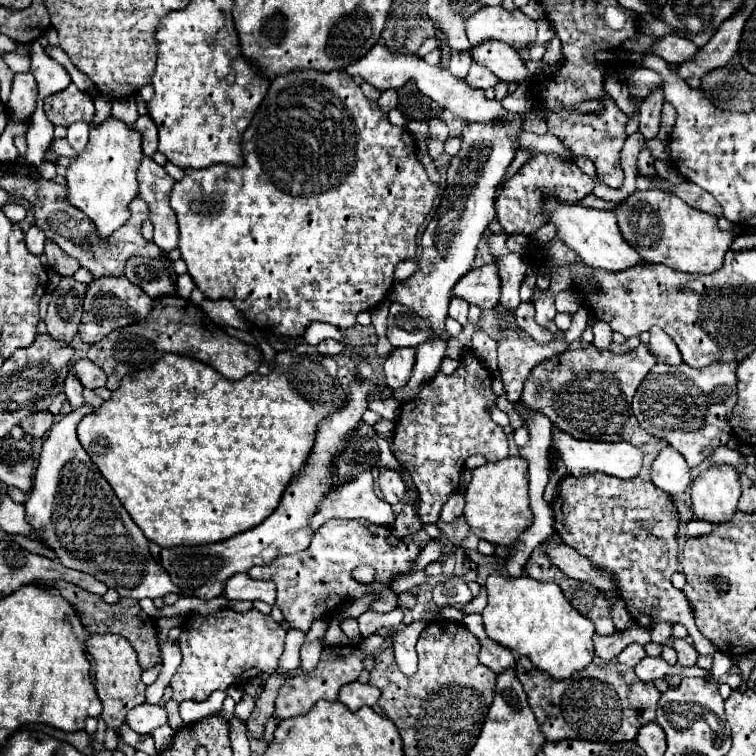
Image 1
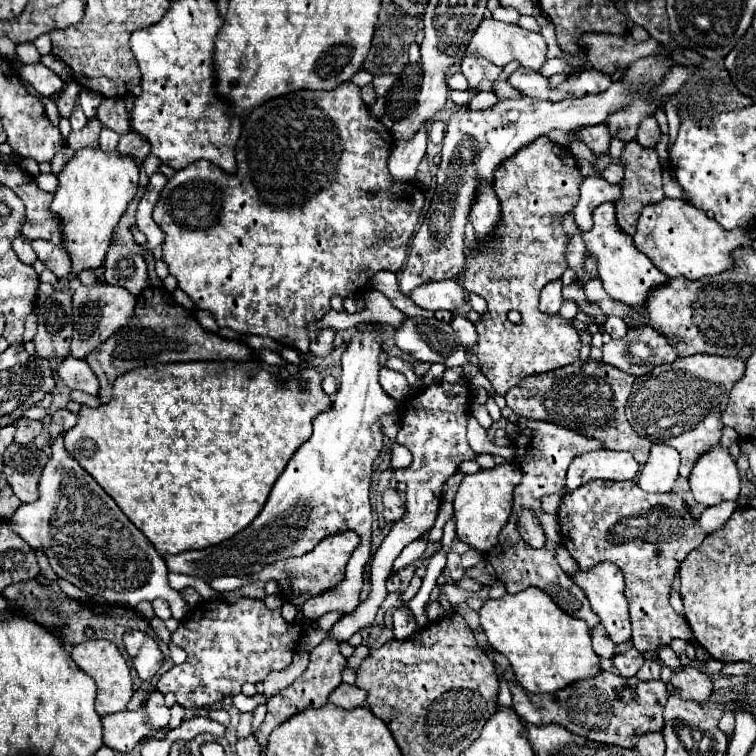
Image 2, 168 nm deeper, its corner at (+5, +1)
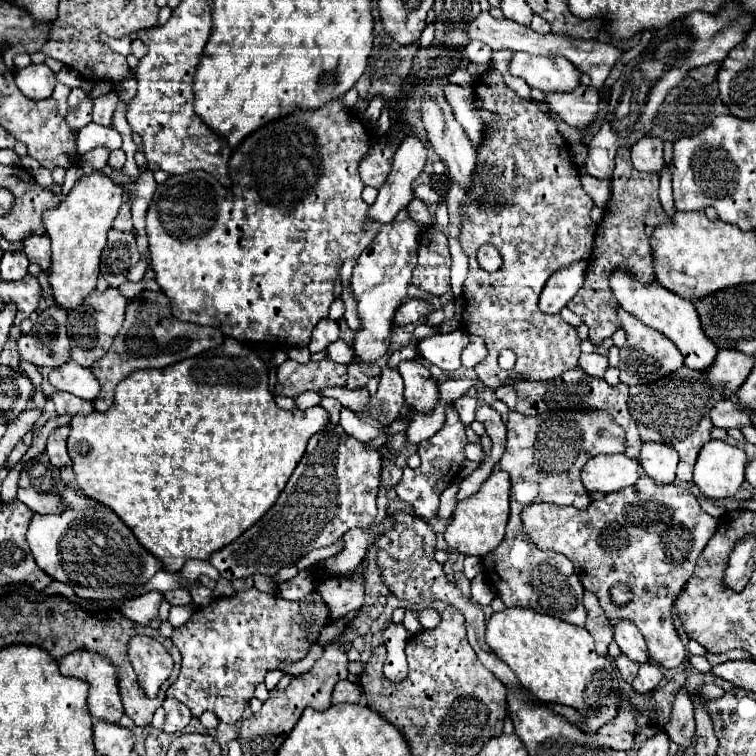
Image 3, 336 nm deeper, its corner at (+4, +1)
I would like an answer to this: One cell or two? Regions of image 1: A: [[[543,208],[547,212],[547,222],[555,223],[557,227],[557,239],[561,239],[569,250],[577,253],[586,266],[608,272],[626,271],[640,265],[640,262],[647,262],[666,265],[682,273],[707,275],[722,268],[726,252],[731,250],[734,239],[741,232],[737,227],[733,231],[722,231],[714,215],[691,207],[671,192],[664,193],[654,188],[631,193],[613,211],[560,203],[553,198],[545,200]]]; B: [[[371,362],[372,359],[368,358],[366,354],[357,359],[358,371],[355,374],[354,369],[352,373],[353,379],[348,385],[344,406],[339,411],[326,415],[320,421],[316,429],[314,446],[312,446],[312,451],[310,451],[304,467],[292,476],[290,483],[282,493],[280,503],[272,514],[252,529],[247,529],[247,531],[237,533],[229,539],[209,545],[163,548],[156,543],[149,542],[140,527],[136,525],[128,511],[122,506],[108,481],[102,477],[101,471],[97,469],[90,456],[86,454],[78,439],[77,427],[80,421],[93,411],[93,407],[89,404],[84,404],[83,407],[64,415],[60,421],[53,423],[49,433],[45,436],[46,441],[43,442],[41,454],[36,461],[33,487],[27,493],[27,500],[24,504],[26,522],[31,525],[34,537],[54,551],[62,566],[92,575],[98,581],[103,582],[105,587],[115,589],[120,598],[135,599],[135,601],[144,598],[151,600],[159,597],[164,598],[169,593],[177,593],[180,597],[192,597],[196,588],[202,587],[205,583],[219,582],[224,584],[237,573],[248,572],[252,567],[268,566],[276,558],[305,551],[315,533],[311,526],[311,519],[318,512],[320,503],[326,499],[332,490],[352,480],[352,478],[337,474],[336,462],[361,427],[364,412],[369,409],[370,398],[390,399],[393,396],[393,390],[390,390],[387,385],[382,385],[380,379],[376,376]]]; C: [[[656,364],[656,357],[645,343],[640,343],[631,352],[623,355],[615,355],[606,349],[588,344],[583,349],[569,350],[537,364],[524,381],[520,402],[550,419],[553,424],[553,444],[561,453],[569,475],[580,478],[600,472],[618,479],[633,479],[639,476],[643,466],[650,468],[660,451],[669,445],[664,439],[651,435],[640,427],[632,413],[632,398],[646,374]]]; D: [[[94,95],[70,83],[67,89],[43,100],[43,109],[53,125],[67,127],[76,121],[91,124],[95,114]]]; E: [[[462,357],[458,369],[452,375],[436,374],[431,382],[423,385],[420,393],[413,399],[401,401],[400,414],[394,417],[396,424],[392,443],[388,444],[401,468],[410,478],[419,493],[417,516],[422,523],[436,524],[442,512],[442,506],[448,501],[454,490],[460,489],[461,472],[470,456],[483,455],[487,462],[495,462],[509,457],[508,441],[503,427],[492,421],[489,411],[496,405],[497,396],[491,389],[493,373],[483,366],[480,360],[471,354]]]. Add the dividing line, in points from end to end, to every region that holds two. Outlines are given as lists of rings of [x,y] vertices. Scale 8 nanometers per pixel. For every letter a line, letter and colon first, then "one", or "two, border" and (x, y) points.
A: two, border (613, 211), (621, 235), (643, 261)
B: two, border (149, 542), (148, 550), (151, 556), (179, 588), (182, 596)
C: two, border (553, 426), (582, 440), (631, 443), (642, 452), (643, 465)
D: one
E: one

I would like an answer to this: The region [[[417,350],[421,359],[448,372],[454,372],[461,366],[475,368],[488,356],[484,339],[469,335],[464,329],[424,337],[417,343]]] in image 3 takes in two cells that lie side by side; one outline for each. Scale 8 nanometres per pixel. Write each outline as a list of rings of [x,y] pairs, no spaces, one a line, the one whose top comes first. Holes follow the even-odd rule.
[[[464,329],[452,333],[435,333],[417,343],[421,359],[442,370],[454,372],[461,367],[461,355],[469,345],[469,334]]]
[[[469,335],[469,345],[464,348],[461,355],[461,366],[464,368],[475,368],[488,356],[488,350],[484,339],[480,336]]]

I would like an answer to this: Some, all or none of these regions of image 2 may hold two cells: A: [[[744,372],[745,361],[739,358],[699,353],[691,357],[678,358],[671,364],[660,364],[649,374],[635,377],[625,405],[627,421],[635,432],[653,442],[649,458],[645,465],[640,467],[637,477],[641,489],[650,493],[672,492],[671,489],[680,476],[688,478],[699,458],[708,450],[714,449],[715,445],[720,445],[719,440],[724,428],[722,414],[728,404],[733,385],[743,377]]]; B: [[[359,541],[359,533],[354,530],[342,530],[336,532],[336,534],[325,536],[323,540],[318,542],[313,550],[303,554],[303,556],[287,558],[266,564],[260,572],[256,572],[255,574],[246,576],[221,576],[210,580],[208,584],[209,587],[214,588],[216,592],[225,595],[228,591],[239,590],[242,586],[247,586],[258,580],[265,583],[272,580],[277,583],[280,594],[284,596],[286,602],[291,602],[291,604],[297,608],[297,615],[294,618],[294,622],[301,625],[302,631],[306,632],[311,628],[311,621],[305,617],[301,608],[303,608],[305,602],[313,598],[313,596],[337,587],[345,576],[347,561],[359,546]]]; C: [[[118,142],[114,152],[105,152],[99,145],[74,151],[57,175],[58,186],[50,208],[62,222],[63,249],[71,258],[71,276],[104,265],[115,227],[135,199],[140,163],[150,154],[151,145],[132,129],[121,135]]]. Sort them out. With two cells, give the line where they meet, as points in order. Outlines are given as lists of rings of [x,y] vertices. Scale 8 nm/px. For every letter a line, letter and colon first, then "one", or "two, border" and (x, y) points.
A: two, border (653, 444), (666, 443), (678, 453), (678, 473), (680, 475)
B: one
C: two, border (116, 152), (129, 154), (139, 163)

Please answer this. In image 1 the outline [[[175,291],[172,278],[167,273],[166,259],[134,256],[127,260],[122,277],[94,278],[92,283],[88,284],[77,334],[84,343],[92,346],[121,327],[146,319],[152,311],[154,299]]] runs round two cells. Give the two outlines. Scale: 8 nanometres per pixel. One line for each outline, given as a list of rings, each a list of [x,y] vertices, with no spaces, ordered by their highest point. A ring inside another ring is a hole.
[[[134,256],[127,260],[123,276],[143,289],[152,300],[176,291],[167,273],[167,261],[164,258]]]
[[[99,277],[88,284],[83,300],[83,312],[78,328],[80,339],[92,346],[115,330],[127,327],[147,318],[152,311],[153,300],[143,289],[131,283],[126,277]]]

